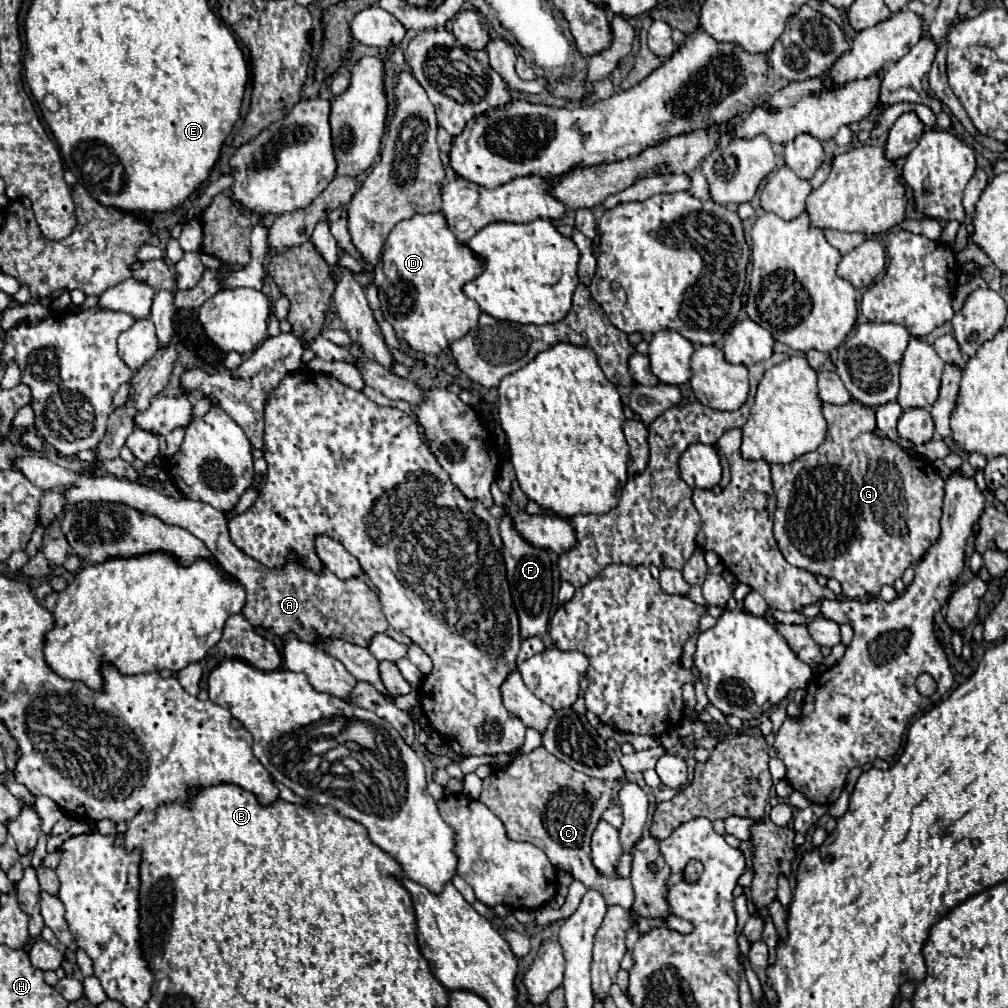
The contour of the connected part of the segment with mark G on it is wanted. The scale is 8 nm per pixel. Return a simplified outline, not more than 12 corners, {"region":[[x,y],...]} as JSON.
{"region":[[823,404],[773,464],[785,560],[865,600],[939,538],[943,480]]}

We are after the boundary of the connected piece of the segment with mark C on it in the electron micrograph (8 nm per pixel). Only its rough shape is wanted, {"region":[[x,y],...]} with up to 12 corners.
{"region":[[539,746],[485,778],[479,802],[609,906],[631,880],[599,874],[591,836],[605,780]]}

